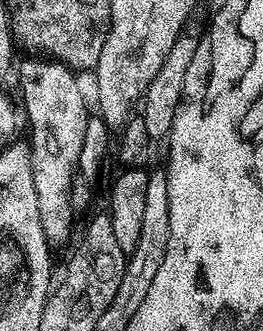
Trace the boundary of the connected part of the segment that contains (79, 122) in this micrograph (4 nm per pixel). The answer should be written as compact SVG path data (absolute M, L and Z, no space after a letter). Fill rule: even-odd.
M31 56L18 63L19 90L23 93L21 110L25 122L31 125L31 151L34 187L40 208L41 226L51 244L63 241L69 234L73 213L70 208L70 184L79 168L81 143L85 140L85 124L89 117L83 90L76 75L68 66L56 60L42 62L42 57Z

